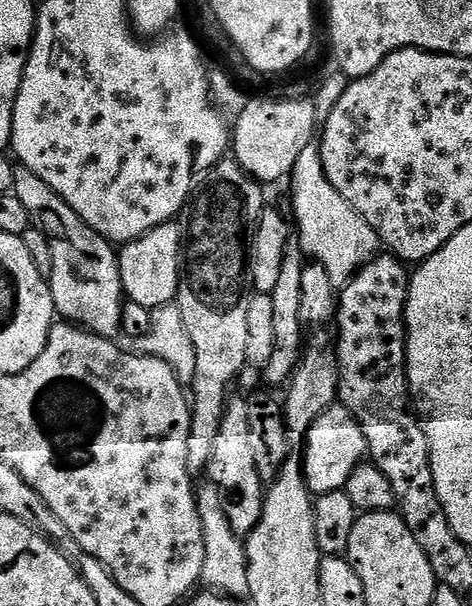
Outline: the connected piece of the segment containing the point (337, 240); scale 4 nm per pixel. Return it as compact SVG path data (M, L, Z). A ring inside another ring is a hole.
M317 140L308 143L304 152L296 158L296 167L292 167L288 178L290 201L294 204L293 224L298 224L296 240L302 246L307 258L313 259L328 271L334 288L341 291L351 281L362 266L367 265L380 249L376 231L344 203L340 191L328 183L328 175L322 162L322 147Z

